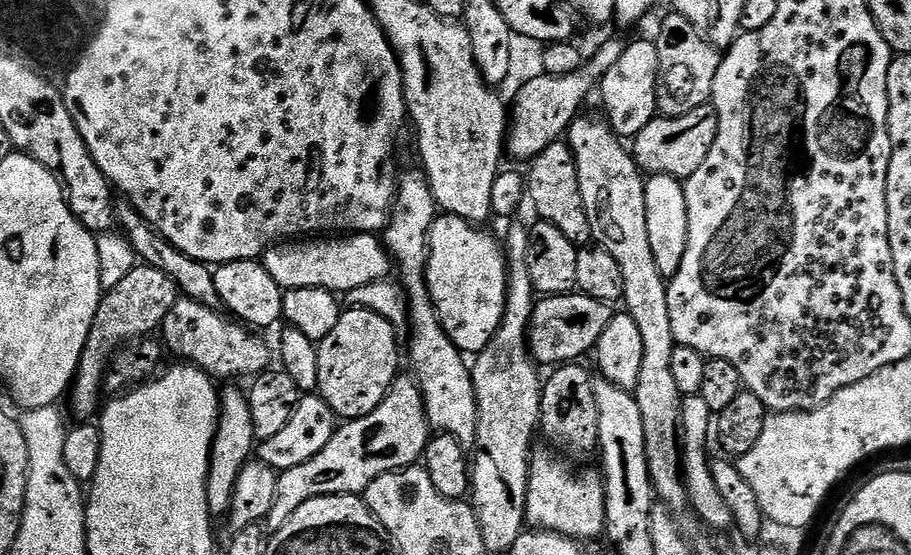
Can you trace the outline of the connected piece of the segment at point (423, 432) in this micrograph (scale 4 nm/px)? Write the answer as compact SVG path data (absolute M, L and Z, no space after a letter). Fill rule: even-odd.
M397 375L378 410L357 420L341 423L334 438L330 438L326 447L319 454L314 454L310 462L302 462L302 466L294 466L294 470L277 475L278 490L266 521L267 531L274 533L279 530L290 514L298 510L298 506L314 498L362 494L374 478L382 478L382 474L390 474L399 468L413 467L423 457L429 439L430 429L420 385L411 375Z

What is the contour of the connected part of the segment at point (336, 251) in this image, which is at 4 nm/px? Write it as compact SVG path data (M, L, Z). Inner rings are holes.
M371 232L340 234L335 238L300 238L295 242L272 245L262 257L270 278L282 289L321 288L345 294L367 283L385 279L390 272L390 257L381 237Z

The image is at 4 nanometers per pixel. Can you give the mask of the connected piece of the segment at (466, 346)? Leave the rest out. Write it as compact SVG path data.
M437 215L428 235L428 265L424 278L428 283L428 293L436 307L436 317L446 330L450 342L462 354L479 354L494 338L502 322L508 293L508 261L504 259L504 250L499 239L495 240L490 233L457 216Z

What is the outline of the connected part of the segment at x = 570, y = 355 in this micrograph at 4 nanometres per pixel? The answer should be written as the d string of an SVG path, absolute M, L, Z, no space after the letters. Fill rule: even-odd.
M569 294L567 296L545 296L537 299L532 307L528 323L528 350L537 365L559 366L579 361L595 349L602 330L612 321L613 305L603 304L589 296Z

